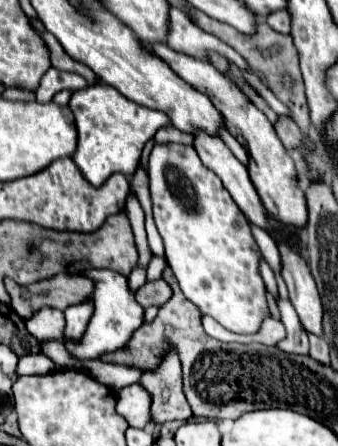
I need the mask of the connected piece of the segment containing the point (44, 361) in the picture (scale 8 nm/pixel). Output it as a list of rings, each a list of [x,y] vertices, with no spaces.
[[[43,353],[25,355],[19,359],[17,365],[17,375],[47,375],[53,371],[55,371],[55,363]]]

